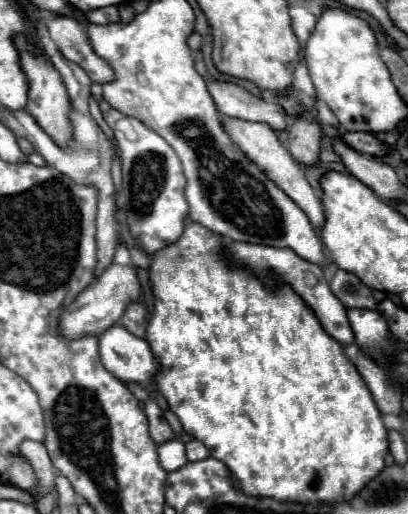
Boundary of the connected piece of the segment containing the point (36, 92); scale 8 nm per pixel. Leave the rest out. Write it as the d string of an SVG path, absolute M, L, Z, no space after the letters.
M18 38L16 40L16 46L20 50L20 64L22 64L22 70L24 74L28 76L28 82L30 82L30 92L28 92L28 112L34 116L34 120L40 124L40 128L60 146L60 148L66 148L72 140L74 140L74 126L72 126L72 120L70 120L70 98L68 98L68 92L62 84L62 78L60 74L56 72L56 68L52 66L52 62L42 56L42 58L36 58L32 56L30 52L26 52L24 48L24 40Z

